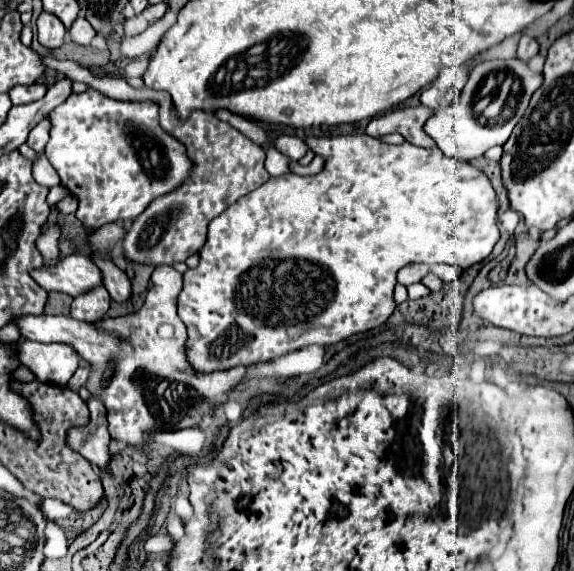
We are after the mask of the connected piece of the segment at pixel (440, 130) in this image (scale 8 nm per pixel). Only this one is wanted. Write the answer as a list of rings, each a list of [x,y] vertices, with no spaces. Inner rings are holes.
[[[488,60],[488,62],[480,62],[480,64],[476,64],[474,70],[470,72],[470,78],[468,78],[468,82],[466,82],[466,86],[464,86],[460,98],[458,98],[452,106],[434,112],[434,114],[426,120],[424,132],[436,142],[436,146],[438,146],[448,158],[454,158],[454,160],[474,160],[474,158],[480,158],[480,156],[484,156],[484,152],[486,152],[488,148],[492,148],[492,146],[496,146],[496,144],[504,144],[504,142],[508,140],[508,136],[512,134],[512,128],[514,128],[514,126],[518,124],[518,120],[522,118],[522,114],[524,114],[524,110],[528,108],[528,102],[530,102],[534,90],[540,88],[540,84],[542,84],[542,76],[534,76],[532,70],[530,70],[522,60]],[[508,70],[510,70],[514,76],[518,76],[518,80],[520,80],[520,84],[522,84],[522,96],[520,96],[520,100],[518,100],[518,106],[516,106],[512,118],[510,118],[506,124],[502,124],[502,126],[482,126],[482,124],[478,122],[478,118],[474,116],[474,112],[472,112],[474,102],[476,102],[476,100],[474,100],[474,98],[476,98],[476,90],[478,90],[478,86],[482,84],[482,80],[484,80],[490,72],[508,72]]]

